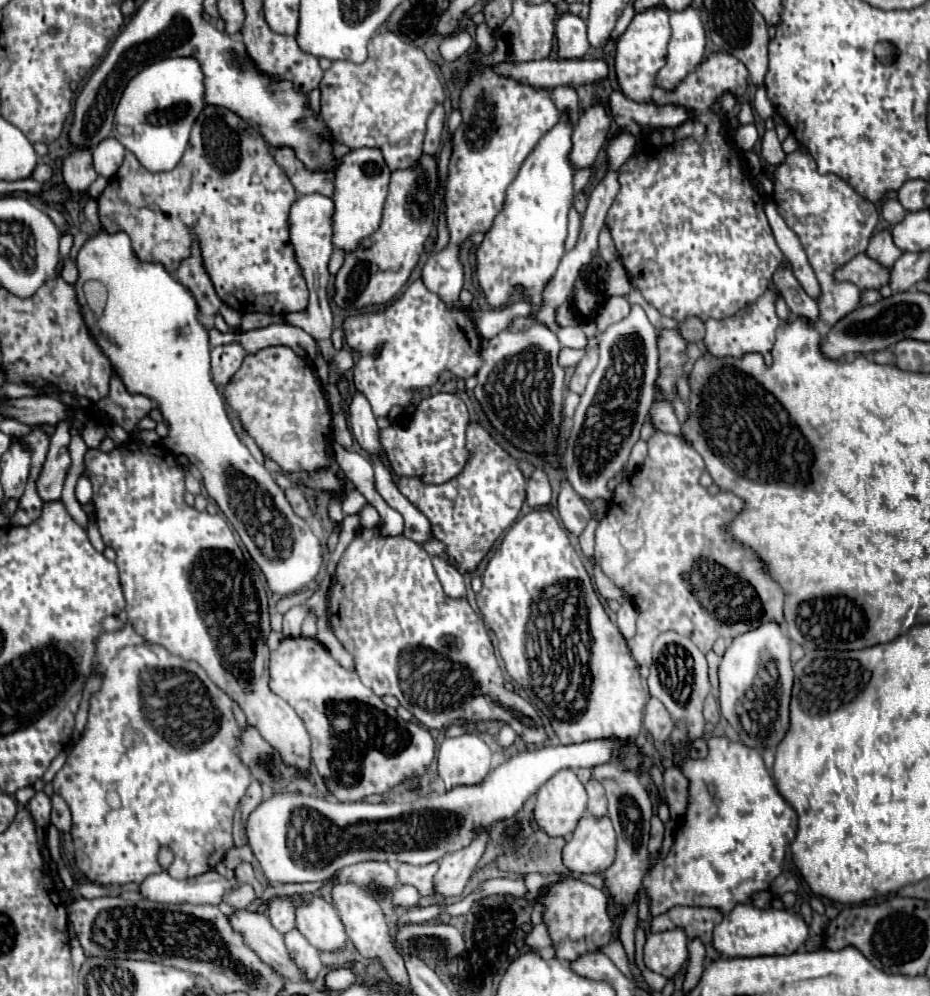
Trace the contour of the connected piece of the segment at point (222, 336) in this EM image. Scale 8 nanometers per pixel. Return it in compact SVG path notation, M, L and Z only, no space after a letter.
M209 327L207 333L209 333L209 343L211 343L211 347L221 345L221 343L233 343L233 341L235 341L235 331L233 331L233 329L227 331L227 333L221 333L217 327Z

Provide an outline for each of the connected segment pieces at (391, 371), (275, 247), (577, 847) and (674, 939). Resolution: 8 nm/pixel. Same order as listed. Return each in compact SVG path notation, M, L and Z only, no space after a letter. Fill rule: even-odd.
M417 279L413 281L407 291L391 305L387 305L379 313L365 313L365 315L355 315L349 317L343 325L345 337L351 349L363 351L363 357L359 363L353 367L355 373L355 389L367 397L367 401L373 407L375 415L387 415L393 405L407 405L411 403L411 389L421 389L421 387L431 387L441 371L451 371L455 375L461 375L461 379L467 379L477 373L481 367L481 357L479 357L479 343L481 337L475 331L473 321L469 319L467 309L471 307L471 293L463 291L461 293L461 305L457 309L449 309L435 293L427 291L423 281ZM459 325L465 325L465 331L459 329ZM377 345L383 345L383 351L377 359L373 359L373 349Z
M207 105L191 129L183 159L173 171L151 173L127 151L121 169L109 181L97 203L101 229L107 233L125 231L141 261L161 263L175 275L179 263L189 255L191 241L197 239L203 267L207 267L207 275L211 275L211 283L215 283L215 291L223 303L239 313L303 313L307 309L307 285L293 259L287 231L287 215L295 199L293 185L273 161L269 145L257 127L245 123L229 109Z
M581 817L563 847L563 863L573 873L599 875L615 861L615 831L607 817Z
M683 929L649 933L643 947L643 963L649 971L655 971L671 979L687 961L687 935Z

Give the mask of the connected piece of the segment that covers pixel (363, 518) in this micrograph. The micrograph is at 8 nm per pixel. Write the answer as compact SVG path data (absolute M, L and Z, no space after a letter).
M365 505L363 509L361 509L361 513L359 513L359 527L363 529L363 527L377 527L377 523L379 523L379 513L371 507L371 505Z

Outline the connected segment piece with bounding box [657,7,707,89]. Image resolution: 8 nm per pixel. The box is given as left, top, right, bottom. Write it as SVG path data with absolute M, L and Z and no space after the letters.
M695 7L671 13L671 29L673 35L669 41L667 65L657 75L657 83L665 89L679 85L687 73L697 67L703 59L707 43L701 13Z

